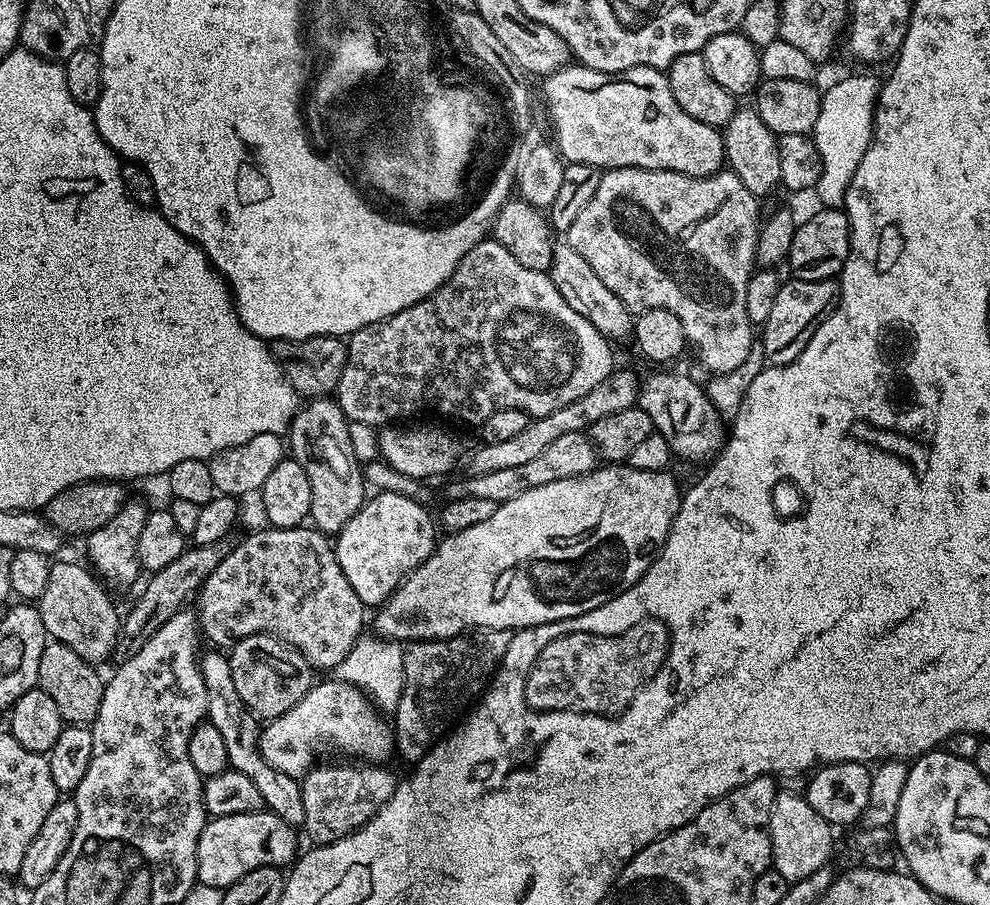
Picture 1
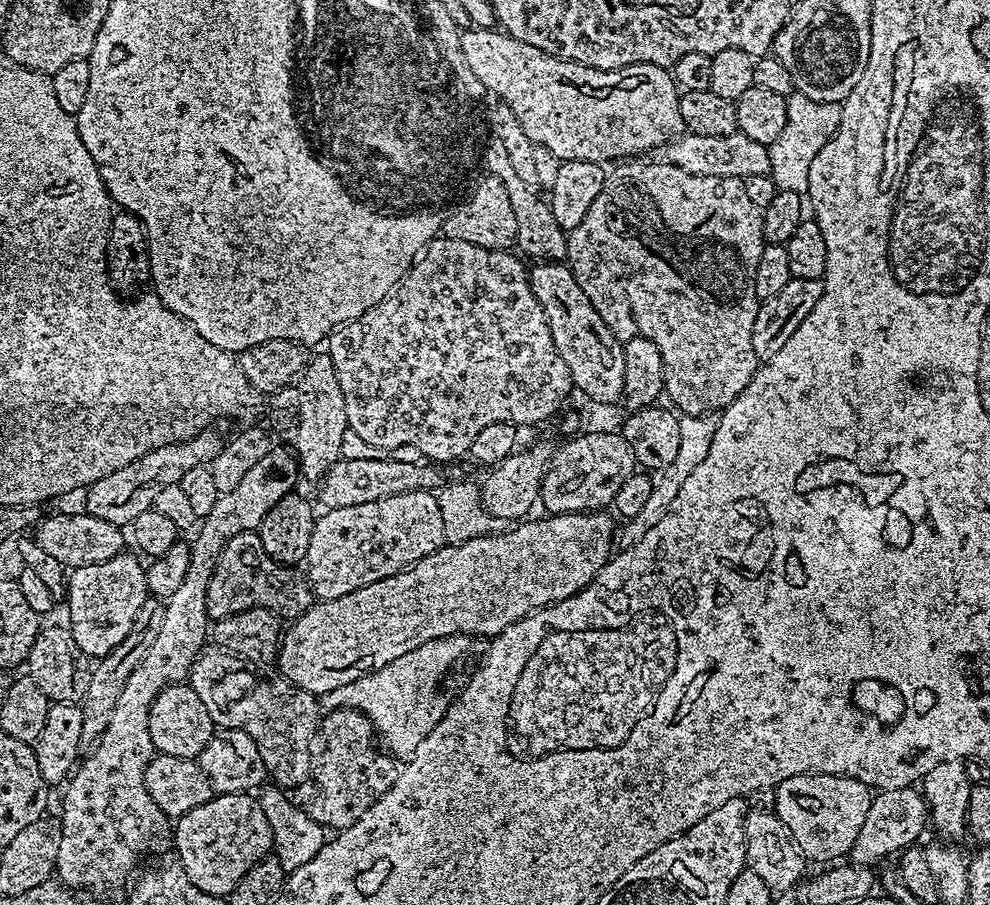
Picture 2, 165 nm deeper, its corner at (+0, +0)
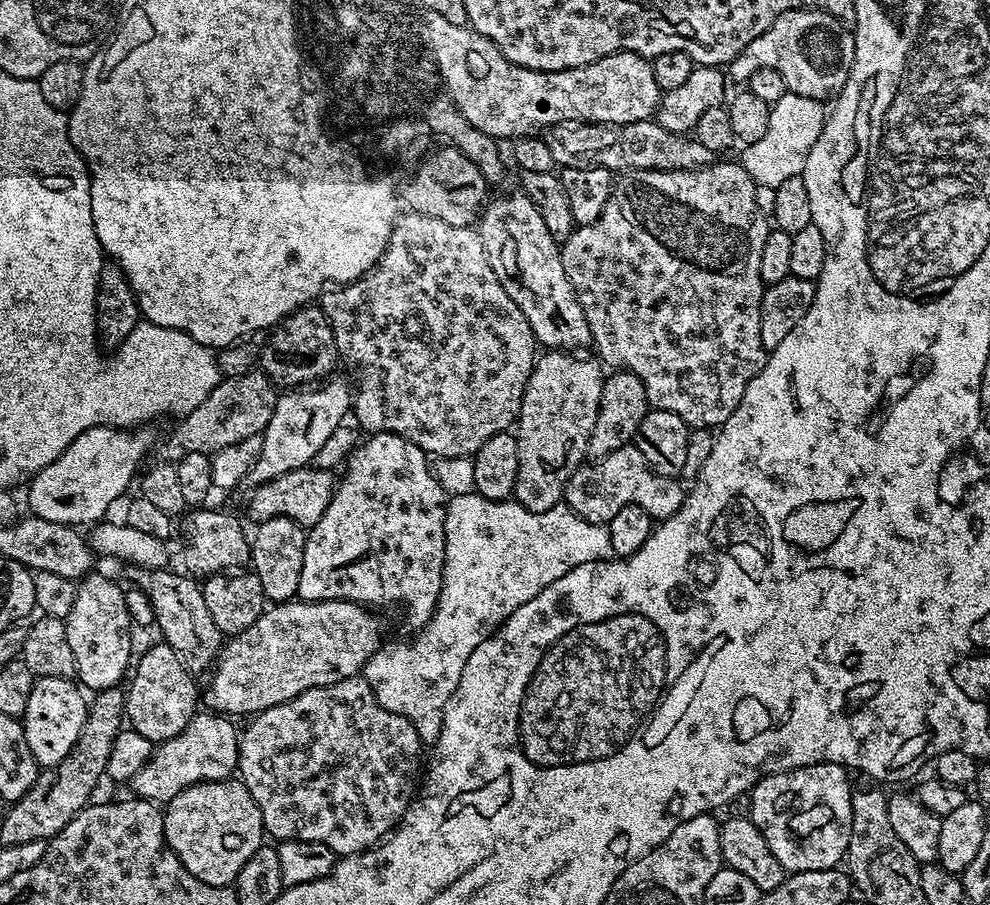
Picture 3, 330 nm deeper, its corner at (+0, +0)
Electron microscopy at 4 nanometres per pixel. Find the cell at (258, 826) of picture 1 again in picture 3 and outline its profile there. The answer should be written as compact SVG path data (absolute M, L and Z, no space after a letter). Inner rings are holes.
M229 778L227 780L207 780L201 784L195 784L189 788L184 788L172 800L168 801L166 811L164 812L164 833L168 839L168 845L174 850L174 854L186 866L186 870L190 870L190 874L194 874L194 878L198 878L202 882L206 882L210 886L228 886L233 883L238 874L238 870L242 870L242 866L246 866L246 858L250 858L250 854L254 854L254 850L258 850L266 840L266 831L264 829L262 814L259 813L258 806L255 805L254 798L251 797L250 790L239 779Z

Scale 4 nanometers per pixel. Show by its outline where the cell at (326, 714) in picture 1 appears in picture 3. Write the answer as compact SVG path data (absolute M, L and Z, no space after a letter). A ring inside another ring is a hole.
M211 710L197 711L192 721L174 738L155 745L151 758L130 781L135 795L157 805L167 805L184 788L207 780L227 780L237 771L240 736L229 717Z

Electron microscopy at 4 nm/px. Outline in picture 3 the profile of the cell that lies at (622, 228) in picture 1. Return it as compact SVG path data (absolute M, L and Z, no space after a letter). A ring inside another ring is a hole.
M713 162L706 168L669 172L629 171L613 183L606 210L602 210L602 214L598 214L594 222L573 228L567 239L562 242L562 266L566 270L566 278L570 278L570 286L574 286L578 294L578 302L582 302L582 310L586 314L586 322L592 335L591 347L596 348L597 352L595 355L605 365L608 363L609 369L632 372L640 379L642 386L646 386L646 398L652 408L670 410L678 414L678 418L682 418L693 429L712 430L724 424L726 418L734 414L738 402L744 397L748 383L764 368L766 349L760 333L760 303L766 285L760 277L758 262L762 262L762 242L766 242L768 237L770 220L765 213L758 210L757 187L750 174L746 174L746 170L738 162Z

